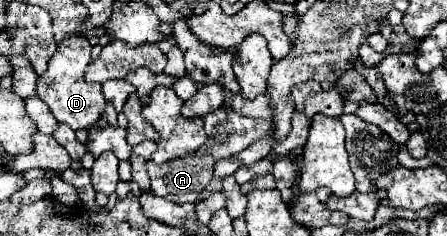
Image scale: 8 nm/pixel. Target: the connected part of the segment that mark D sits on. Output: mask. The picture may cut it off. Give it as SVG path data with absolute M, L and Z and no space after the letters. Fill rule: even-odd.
M78 35L68 37L62 43L58 43L56 53L48 61L46 73L42 73L36 83L36 93L40 99L46 101L52 115L60 123L70 125L74 131L92 127L106 109L102 85L86 83L86 79L84 79L84 69L88 63L90 63L90 41L86 37L78 37Z

